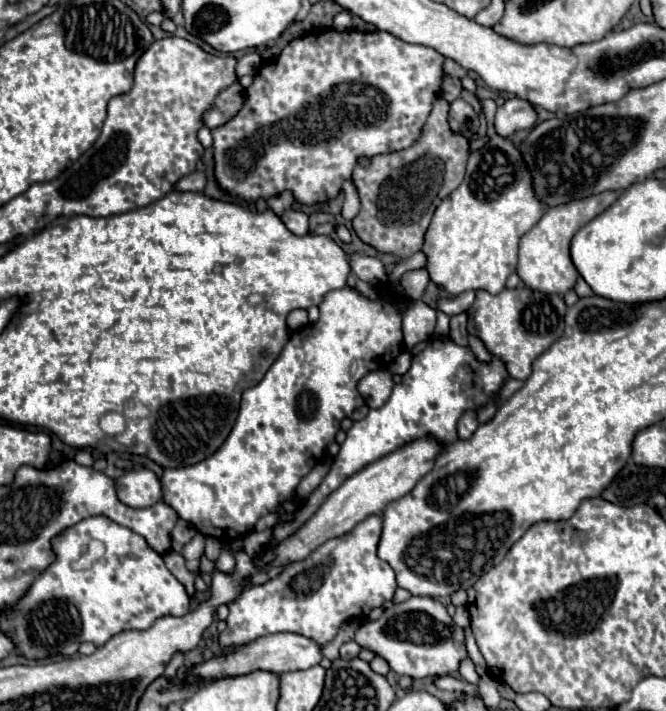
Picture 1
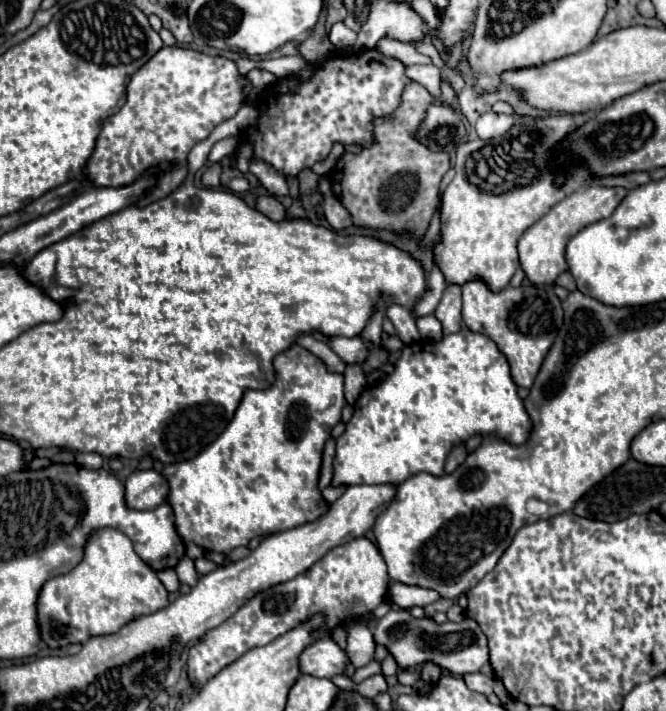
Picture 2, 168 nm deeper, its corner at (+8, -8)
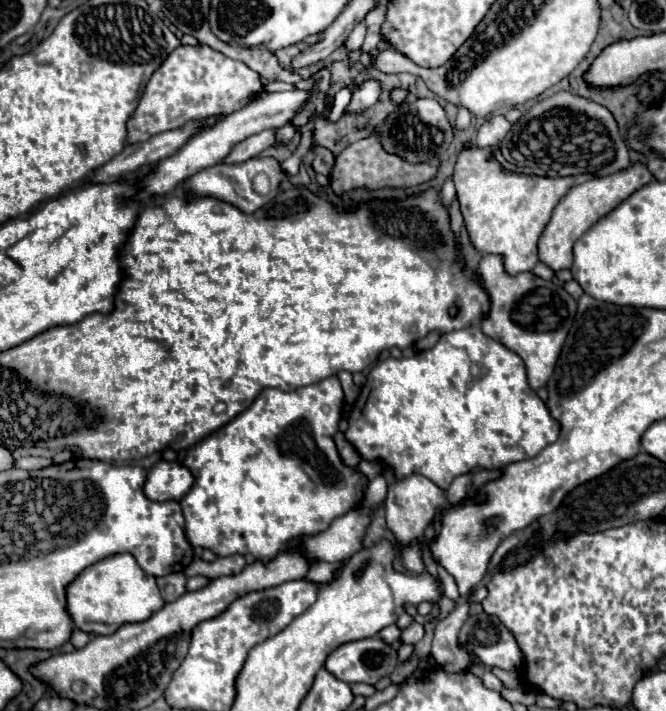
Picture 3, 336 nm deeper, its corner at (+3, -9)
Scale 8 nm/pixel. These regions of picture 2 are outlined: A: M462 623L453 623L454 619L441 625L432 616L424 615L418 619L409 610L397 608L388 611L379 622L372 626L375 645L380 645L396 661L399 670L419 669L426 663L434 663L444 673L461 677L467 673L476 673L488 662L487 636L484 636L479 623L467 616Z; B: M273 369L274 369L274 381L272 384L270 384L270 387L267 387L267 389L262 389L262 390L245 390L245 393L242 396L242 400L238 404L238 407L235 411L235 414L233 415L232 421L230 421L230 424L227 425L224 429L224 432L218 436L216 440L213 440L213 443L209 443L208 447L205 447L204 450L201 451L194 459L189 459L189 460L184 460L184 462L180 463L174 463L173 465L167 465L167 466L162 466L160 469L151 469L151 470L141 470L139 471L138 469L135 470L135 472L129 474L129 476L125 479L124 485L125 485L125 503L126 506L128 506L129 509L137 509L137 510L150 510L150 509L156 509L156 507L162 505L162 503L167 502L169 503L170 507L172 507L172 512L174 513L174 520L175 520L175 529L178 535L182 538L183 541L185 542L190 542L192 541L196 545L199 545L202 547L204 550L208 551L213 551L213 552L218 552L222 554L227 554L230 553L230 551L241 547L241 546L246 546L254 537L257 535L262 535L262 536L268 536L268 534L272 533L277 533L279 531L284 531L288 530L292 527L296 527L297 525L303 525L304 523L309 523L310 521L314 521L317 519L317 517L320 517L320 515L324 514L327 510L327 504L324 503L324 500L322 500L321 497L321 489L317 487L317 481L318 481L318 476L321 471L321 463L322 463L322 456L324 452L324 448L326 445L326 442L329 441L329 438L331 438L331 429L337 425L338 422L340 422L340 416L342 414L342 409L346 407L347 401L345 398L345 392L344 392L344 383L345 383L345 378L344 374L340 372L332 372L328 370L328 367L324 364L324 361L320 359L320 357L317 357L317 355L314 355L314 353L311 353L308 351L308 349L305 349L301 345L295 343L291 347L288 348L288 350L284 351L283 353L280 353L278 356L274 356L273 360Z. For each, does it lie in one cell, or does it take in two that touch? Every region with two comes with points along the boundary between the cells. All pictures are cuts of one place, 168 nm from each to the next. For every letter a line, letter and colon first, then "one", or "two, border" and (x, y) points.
A: one
B: two, border (159, 470), (167, 482), (168, 490), (165, 501)

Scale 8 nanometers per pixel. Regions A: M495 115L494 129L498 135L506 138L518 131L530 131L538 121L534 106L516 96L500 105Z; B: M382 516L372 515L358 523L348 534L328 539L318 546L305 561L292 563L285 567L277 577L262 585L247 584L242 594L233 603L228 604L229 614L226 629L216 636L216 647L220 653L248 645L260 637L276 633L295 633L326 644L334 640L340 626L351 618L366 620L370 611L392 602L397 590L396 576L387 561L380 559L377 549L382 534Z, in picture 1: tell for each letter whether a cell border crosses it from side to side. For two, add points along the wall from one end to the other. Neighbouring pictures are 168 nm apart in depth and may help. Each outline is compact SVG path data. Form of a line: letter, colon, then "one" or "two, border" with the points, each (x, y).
A: one
B: one

